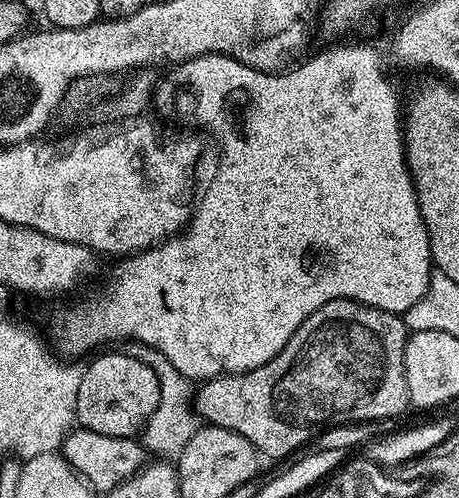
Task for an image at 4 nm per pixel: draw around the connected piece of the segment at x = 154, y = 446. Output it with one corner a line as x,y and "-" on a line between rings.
127,341
124,350
136,360
148,364
148,368
152,368
152,372
158,374
160,384
160,401
158,401
156,412
152,412
145,428
142,429
140,435
142,445
154,456
178,455
184,448
184,444
188,444
188,440
192,440
192,436
200,429
200,419
190,403
192,398
191,379
176,372
176,367
168,361
168,356
164,356
164,352
160,352
157,346
146,346
143,342

